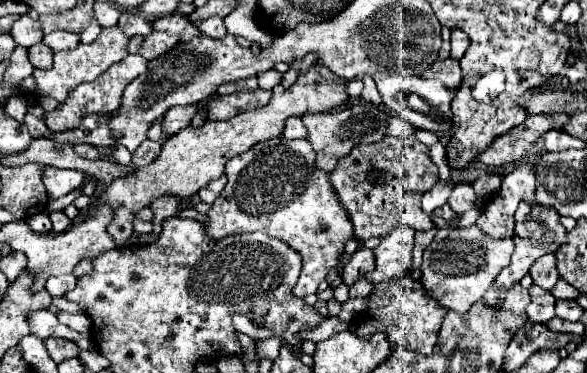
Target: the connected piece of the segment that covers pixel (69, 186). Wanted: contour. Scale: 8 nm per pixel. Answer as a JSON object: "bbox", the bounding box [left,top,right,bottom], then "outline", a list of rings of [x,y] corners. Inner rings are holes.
{"bbox":[45,168,87,198],"outline":[[[45,168],[45,188],[51,198],[61,198],[75,188],[81,188],[87,182],[87,176],[79,170],[59,170],[59,168]]]}

